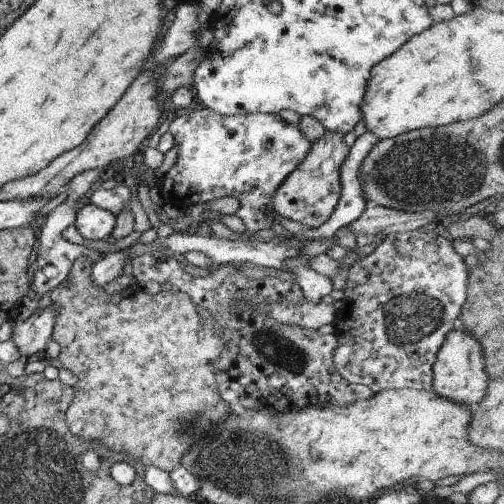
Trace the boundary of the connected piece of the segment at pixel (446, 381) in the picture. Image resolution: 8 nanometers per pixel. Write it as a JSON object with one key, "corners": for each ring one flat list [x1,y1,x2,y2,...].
{"corners":[[458,324,448,332,443,344,436,352,432,376,432,390,435,391,435,394,439,394,451,402,459,402,459,404,465,404,467,408,474,408,485,396,488,382,483,350,479,342,469,332,461,330]]}

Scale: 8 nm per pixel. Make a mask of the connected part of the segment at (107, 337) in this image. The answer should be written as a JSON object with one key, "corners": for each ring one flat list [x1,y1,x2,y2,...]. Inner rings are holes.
{"corners":[[77,256,67,276,68,284,61,288,53,288,49,294,51,306,57,310,50,338,57,342,60,347,54,364,69,370,77,378,77,382,72,386,73,398,65,411,64,421,69,432,85,441,86,445,95,445,97,448,99,445,104,445,112,452,124,453,128,458,141,462,144,467,153,466,169,473,179,464,181,456,191,445,205,439,209,435,209,430,217,422,223,422,227,418,227,414,225,414,227,404,219,398,219,394,215,390,215,380,213,380,213,362,217,360,217,356,219,356,219,352,223,348,223,340,221,340,213,328,213,318,205,311,196,307,187,294,180,292,177,288,172,288,169,291,160,291,156,294,146,294,140,289,126,298,123,298,119,293,107,295,103,292,102,288,93,286,93,282,89,278,91,276,91,265,91,262,85,256]]}

